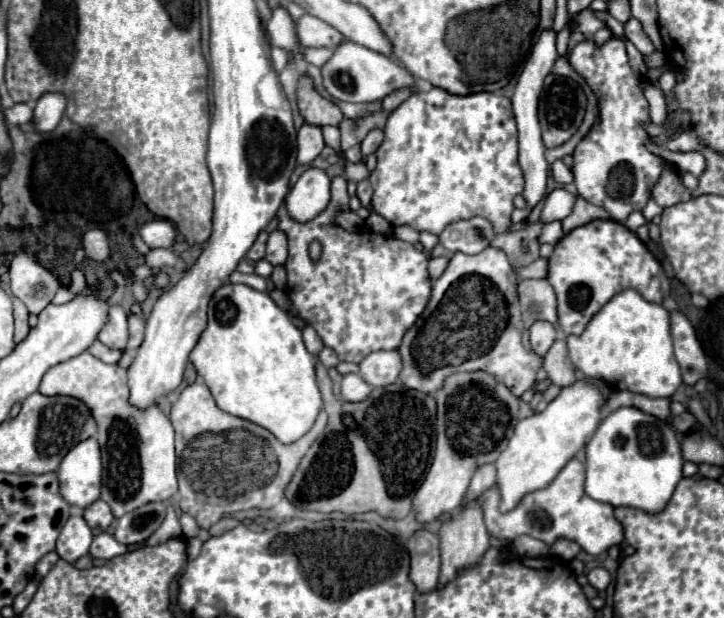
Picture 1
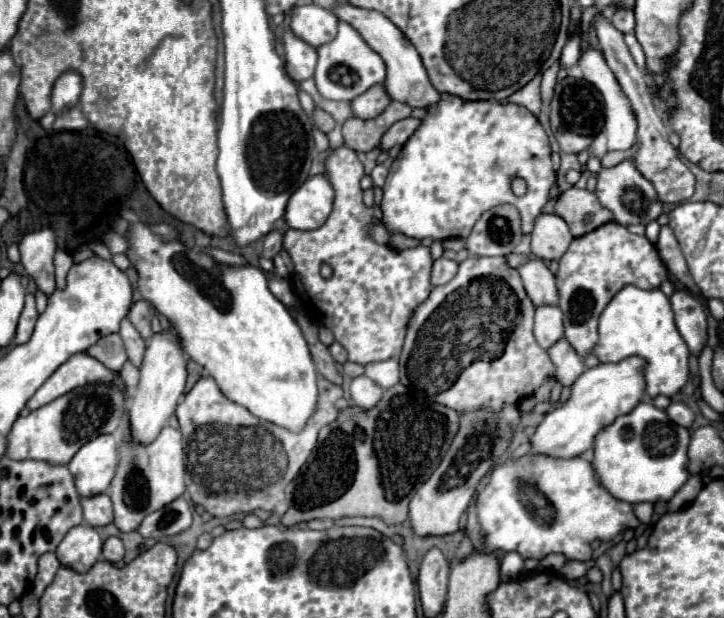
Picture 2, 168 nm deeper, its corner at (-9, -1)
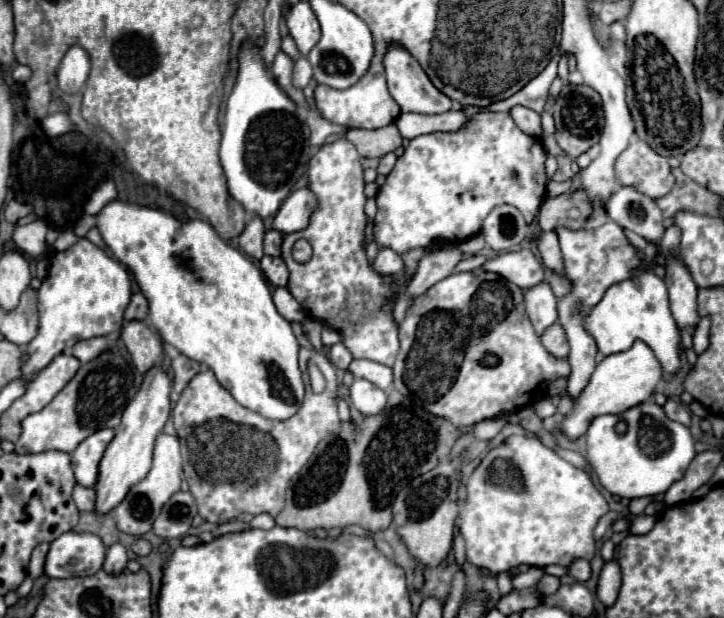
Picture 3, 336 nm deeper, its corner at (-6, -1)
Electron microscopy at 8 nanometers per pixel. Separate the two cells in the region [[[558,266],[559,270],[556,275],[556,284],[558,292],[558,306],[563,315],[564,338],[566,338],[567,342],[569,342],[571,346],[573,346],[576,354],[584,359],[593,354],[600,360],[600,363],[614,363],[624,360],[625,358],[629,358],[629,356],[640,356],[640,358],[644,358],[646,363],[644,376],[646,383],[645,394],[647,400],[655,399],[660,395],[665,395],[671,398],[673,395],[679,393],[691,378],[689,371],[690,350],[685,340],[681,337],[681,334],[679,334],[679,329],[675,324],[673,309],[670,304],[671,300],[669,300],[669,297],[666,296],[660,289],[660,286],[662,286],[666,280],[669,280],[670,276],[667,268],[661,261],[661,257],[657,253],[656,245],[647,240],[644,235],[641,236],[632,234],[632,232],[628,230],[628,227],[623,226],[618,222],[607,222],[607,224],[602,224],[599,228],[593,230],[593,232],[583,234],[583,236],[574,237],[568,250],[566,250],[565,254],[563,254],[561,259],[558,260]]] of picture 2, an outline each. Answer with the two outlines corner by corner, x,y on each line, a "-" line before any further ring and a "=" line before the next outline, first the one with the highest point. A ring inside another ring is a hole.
615,221
574,237
568,250
558,260
558,266
556,284
558,306
563,315
564,338
584,359
593,353
597,345
601,312
621,288
632,284
642,290
653,290
670,279
656,245
644,235
632,234
628,227
=
629,284
613,296
598,320
598,342
592,354
600,363
619,362
629,356
644,358
647,400
660,395
671,398
679,393
691,378
690,350
679,334
670,303
671,300
660,288
642,290

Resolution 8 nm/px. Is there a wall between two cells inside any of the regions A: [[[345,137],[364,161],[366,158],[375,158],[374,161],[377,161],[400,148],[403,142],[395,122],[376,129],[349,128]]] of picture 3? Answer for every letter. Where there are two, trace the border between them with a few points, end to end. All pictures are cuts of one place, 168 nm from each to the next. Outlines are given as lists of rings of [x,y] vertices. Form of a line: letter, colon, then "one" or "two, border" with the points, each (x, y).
A: one

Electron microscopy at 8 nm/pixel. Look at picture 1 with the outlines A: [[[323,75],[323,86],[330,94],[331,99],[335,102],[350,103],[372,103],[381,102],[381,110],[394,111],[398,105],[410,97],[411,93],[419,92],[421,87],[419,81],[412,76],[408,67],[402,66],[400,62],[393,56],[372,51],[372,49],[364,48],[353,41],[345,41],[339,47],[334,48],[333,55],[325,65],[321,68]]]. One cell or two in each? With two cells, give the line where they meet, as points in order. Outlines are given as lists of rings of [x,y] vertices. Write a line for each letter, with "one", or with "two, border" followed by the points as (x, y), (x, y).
A: two, border (411, 92), (408, 89), (400, 89), (396, 93), (388, 94), (380, 101)

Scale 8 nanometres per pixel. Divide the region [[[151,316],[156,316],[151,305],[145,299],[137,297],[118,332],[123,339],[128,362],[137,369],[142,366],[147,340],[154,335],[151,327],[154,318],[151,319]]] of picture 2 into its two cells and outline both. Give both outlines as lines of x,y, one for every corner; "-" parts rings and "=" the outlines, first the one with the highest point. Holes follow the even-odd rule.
137,297
134,304
131,305
126,318
133,323
142,338
148,340
154,335
151,327
154,318
151,319
151,316
156,316
151,305
145,299
=
126,317
121,322
118,334
123,339
128,362
133,364
133,367
140,369
144,360
147,340
142,338
137,328

